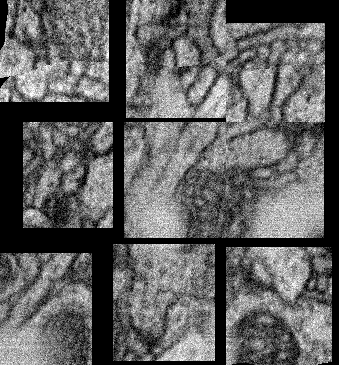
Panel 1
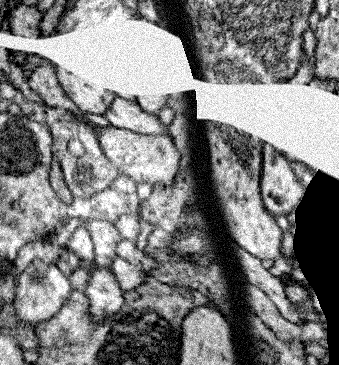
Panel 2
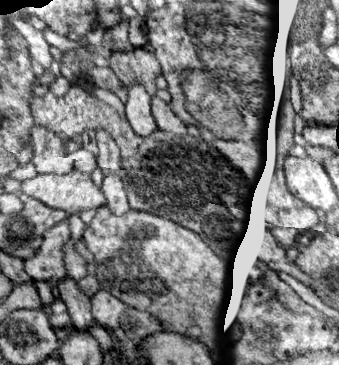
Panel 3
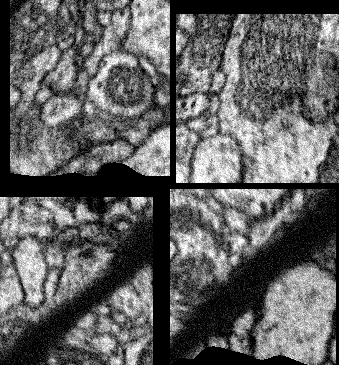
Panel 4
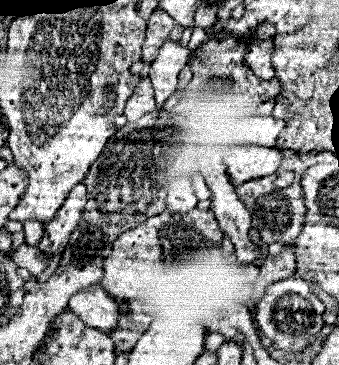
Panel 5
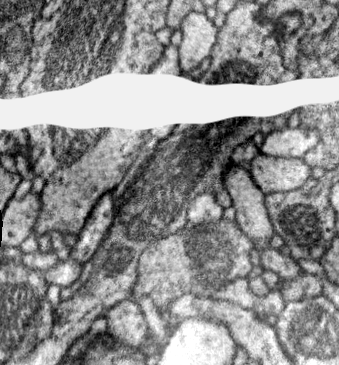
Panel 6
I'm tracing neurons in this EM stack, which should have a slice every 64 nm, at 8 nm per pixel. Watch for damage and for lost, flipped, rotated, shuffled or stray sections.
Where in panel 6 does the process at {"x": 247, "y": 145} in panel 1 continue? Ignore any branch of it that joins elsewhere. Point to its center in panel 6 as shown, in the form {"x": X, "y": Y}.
{"x": 273, "y": 175}

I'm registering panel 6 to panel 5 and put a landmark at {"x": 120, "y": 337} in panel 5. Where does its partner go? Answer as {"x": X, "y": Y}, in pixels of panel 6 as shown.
{"x": 145, "y": 345}

